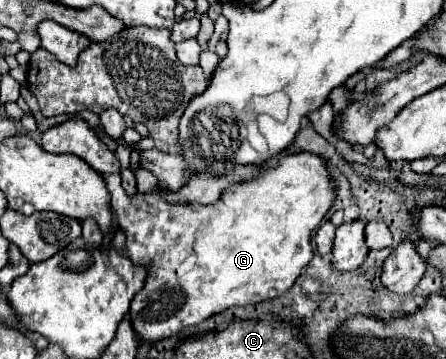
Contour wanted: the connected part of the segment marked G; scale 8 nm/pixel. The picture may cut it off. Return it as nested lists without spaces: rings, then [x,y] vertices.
[[[296,153],[296,155],[286,155],[280,159],[280,165],[276,169],[266,169],[262,175],[258,175],[256,179],[248,181],[248,183],[238,183],[238,185],[232,185],[228,187],[224,193],[222,193],[222,199],[214,205],[200,205],[200,203],[184,203],[184,205],[176,205],[176,203],[168,203],[162,199],[162,193],[138,193],[136,197],[128,197],[126,191],[122,189],[120,185],[120,175],[118,173],[112,173],[110,177],[104,175],[104,181],[106,181],[106,187],[110,191],[110,197],[112,197],[112,207],[114,207],[114,213],[116,213],[116,219],[118,219],[118,227],[126,233],[126,251],[128,251],[128,257],[134,265],[138,267],[144,267],[148,271],[146,275],[146,283],[144,287],[134,295],[132,303],[130,303],[130,323],[132,323],[132,329],[136,333],[136,339],[138,343],[158,343],[162,339],[168,339],[168,337],[174,337],[178,335],[178,331],[182,331],[184,327],[190,327],[190,325],[196,325],[228,307],[234,307],[234,305],[250,305],[250,303],[258,303],[258,301],[266,301],[266,299],[274,299],[278,295],[282,295],[286,289],[290,289],[290,285],[296,281],[296,277],[300,275],[300,271],[310,263],[312,259],[312,245],[310,245],[310,239],[312,239],[312,231],[320,225],[322,217],[326,215],[326,211],[330,209],[332,201],[334,201],[334,187],[330,183],[330,177],[328,177],[328,169],[326,169],[326,163],[322,157],[318,157],[316,153]]]

